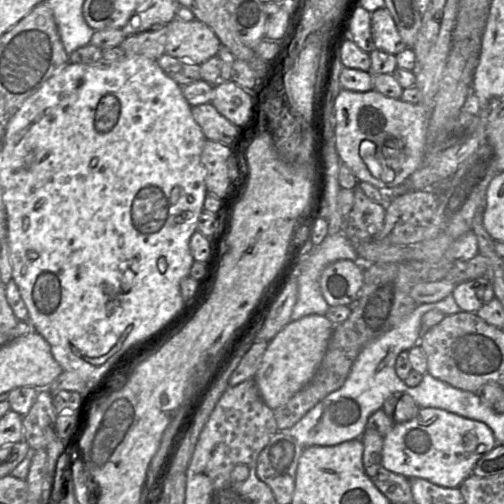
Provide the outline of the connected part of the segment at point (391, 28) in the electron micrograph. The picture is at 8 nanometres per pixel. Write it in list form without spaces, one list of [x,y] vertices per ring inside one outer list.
[[[385,7],[371,13],[371,33],[378,50],[397,55],[407,48],[394,19]]]

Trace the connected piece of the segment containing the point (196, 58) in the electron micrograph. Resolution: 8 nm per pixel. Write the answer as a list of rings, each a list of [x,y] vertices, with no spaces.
[[[178,19],[168,24],[165,53],[181,61],[201,65],[217,55],[221,42],[205,23]]]

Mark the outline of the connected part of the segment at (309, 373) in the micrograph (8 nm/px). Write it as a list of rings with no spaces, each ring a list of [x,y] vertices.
[[[307,315],[290,321],[271,341],[262,356],[254,380],[265,404],[275,410],[285,405],[316,374],[335,325],[325,316]]]

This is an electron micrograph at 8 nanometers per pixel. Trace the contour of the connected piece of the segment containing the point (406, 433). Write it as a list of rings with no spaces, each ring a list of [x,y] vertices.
[[[420,407],[413,420],[395,423],[383,437],[381,463],[387,470],[405,477],[418,477],[442,487],[453,488],[470,476],[477,461],[496,445],[495,436],[485,423],[440,408]]]

